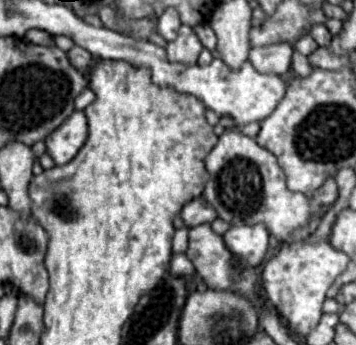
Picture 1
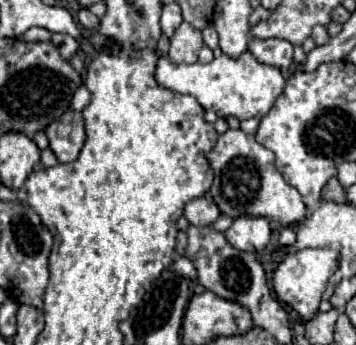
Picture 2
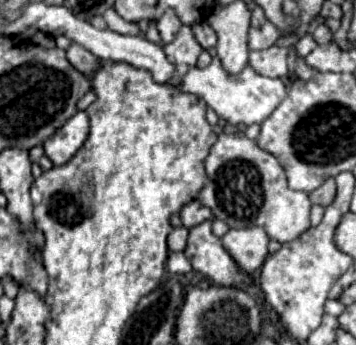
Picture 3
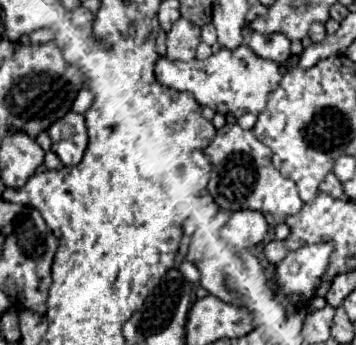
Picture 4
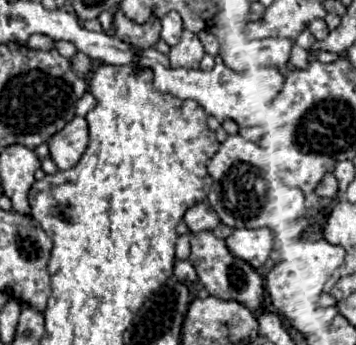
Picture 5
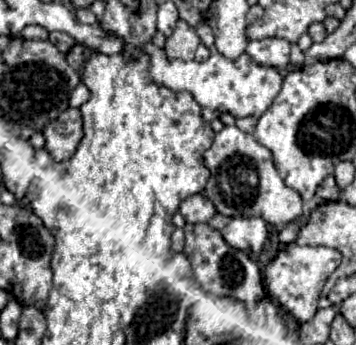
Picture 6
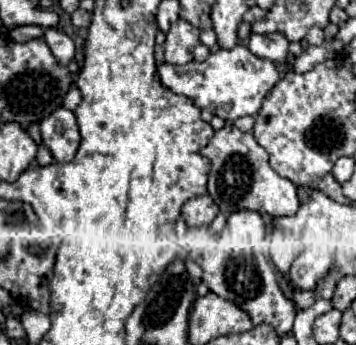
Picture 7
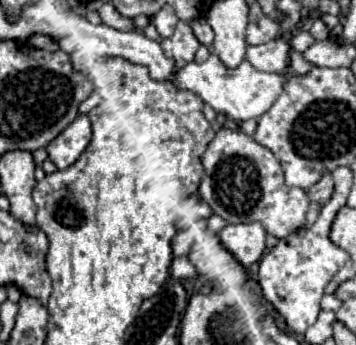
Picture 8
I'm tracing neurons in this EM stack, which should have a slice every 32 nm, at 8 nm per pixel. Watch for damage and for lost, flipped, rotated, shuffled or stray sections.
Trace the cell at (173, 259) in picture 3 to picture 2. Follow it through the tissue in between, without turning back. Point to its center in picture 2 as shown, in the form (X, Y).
(184, 266)

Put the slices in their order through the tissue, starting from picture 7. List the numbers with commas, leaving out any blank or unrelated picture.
7, 4, 2, 6, 5, 1, 8, 3

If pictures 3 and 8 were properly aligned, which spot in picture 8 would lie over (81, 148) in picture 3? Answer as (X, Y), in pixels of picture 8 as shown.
(84, 152)

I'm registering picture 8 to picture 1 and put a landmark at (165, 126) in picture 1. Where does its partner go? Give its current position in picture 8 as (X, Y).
(162, 122)

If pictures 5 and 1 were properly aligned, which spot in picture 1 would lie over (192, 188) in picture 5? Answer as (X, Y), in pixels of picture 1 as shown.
(190, 182)

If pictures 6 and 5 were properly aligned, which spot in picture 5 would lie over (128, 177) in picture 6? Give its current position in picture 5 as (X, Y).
(133, 186)

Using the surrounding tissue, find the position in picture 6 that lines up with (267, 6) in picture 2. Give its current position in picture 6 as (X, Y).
(264, 3)

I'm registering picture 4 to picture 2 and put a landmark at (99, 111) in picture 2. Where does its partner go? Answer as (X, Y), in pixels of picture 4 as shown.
(103, 113)

